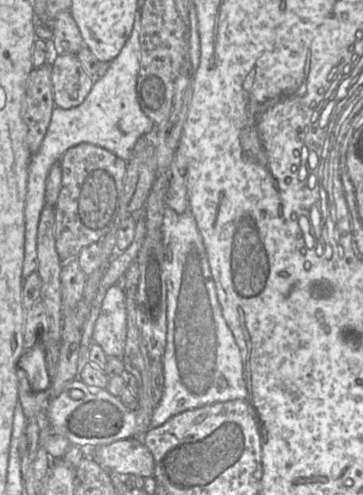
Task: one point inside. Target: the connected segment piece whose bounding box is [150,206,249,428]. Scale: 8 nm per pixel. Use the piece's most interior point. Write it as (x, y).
(202, 362)

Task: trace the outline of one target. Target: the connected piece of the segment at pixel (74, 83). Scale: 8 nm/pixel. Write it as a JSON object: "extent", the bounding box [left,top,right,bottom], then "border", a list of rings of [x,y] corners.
{"extent":[51,55,93,109],"border":[[[58,55],[51,71],[55,106],[69,109],[79,106],[92,88],[93,80],[86,73],[77,56]]]}

